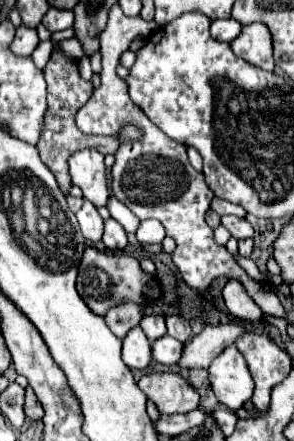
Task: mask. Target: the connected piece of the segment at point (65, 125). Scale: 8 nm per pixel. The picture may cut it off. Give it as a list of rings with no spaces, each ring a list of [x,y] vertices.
[[[59,47],[53,51],[53,55],[51,55],[51,59],[49,59],[49,63],[43,71],[45,71],[45,81],[47,81],[47,115],[45,115],[45,125],[43,125],[37,149],[39,149],[41,161],[57,177],[63,193],[69,193],[71,177],[67,175],[67,159],[71,157],[73,151],[93,147],[93,149],[97,149],[99,153],[105,153],[105,155],[115,153],[119,149],[121,139],[139,139],[139,129],[127,125],[127,127],[123,127],[123,137],[99,137],[99,135],[81,133],[75,125],[75,115],[83,107],[83,103],[87,103],[87,99],[93,93],[91,81],[81,79],[79,69],[77,69],[77,61],[71,59],[69,55],[65,55]]]

